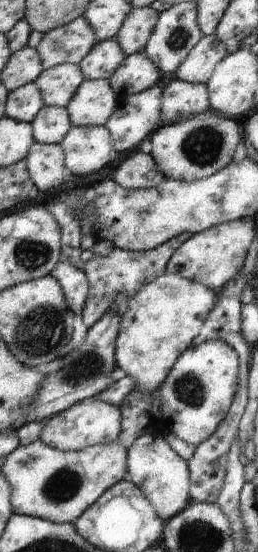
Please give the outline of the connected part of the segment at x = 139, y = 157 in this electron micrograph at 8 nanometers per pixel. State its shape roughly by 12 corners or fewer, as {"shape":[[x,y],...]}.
{"shape":[[150,154],[121,162],[113,181],[127,189],[154,188],[165,179]]}

